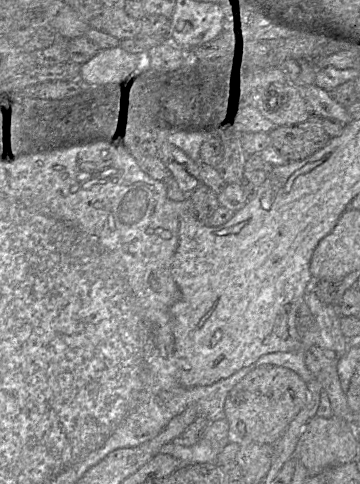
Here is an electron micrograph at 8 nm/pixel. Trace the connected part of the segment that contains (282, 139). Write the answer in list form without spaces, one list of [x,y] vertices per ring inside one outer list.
[[[313,114],[305,122],[297,125],[276,126],[269,135],[271,146],[287,163],[308,158],[331,139],[323,127],[323,119]]]

